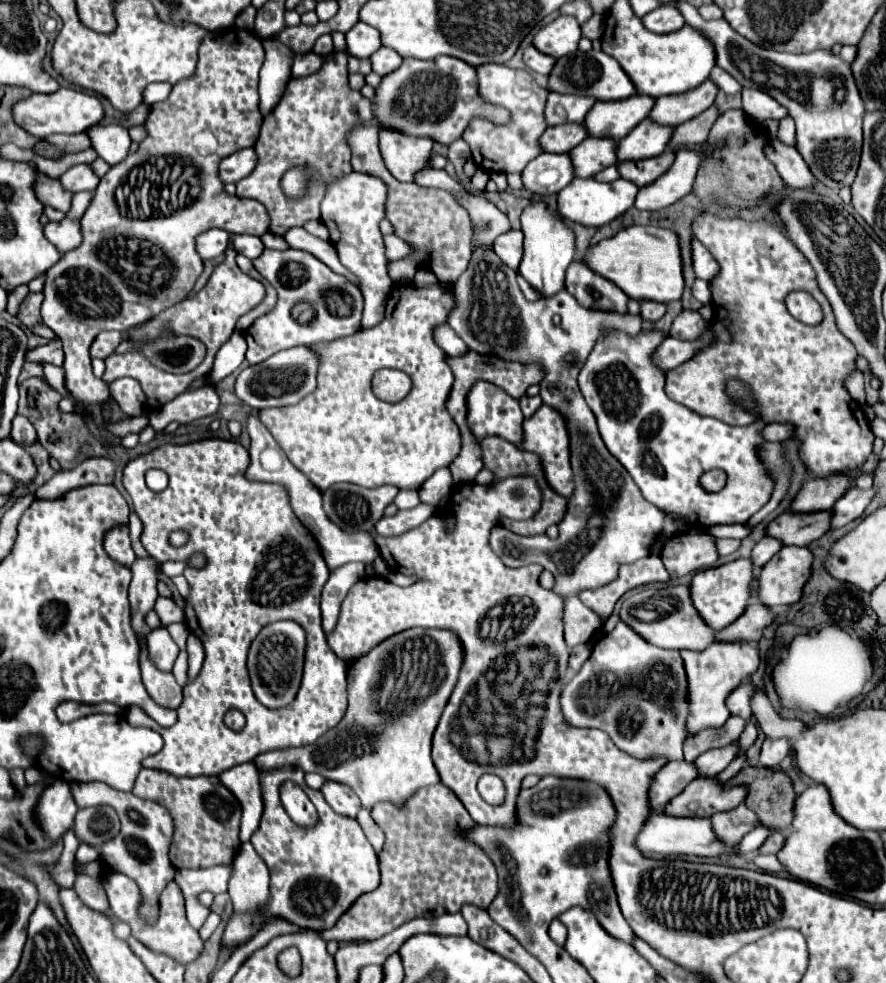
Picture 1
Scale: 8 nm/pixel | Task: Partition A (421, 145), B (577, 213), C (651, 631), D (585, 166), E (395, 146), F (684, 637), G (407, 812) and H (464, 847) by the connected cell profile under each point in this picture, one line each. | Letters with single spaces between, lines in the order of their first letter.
A E
B
C F
D
G H

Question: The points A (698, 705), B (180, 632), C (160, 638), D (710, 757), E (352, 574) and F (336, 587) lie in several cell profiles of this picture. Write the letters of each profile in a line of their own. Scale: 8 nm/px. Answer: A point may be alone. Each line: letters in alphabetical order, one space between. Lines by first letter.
A
B
C
D
E F

